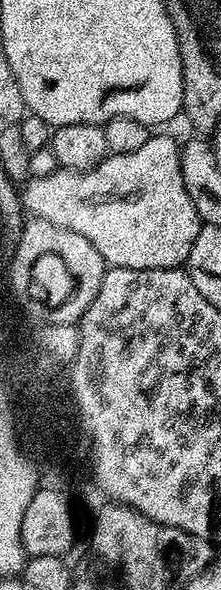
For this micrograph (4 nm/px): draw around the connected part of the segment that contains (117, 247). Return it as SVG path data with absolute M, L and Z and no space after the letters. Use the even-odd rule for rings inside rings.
M157 134L150 135L139 150L131 154L108 155L103 162L99 162L99 166L86 172L58 170L46 176L26 179L20 197L26 213L38 220L55 222L55 226L75 230L75 234L83 234L83 238L99 250L106 265L115 268L159 270L184 265L191 254L195 234L199 234L202 226L195 202L191 194L187 194L187 186L183 186L178 141Z

